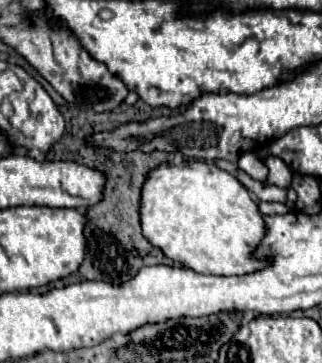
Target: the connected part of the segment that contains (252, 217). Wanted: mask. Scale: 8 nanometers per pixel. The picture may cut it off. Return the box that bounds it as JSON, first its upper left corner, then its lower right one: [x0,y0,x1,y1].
[142,162,272,276]

